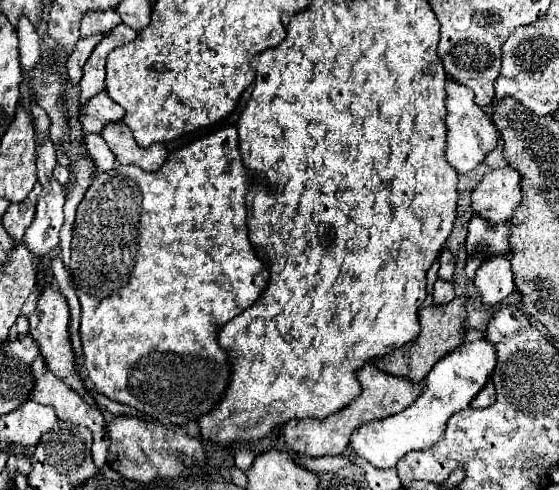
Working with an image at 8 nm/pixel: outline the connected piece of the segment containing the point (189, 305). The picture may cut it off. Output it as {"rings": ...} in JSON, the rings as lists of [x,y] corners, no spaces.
{"rings":[[[224,127],[212,135],[196,139],[194,143],[182,149],[172,151],[166,163],[154,173],[146,173],[136,165],[118,165],[116,169],[108,173],[100,173],[92,181],[92,187],[88,187],[76,211],[70,269],[72,269],[76,293],[80,297],[80,339],[82,339],[82,349],[84,349],[86,375],[94,383],[94,389],[98,393],[106,395],[112,401],[136,407],[138,411],[158,419],[162,425],[170,425],[170,427],[188,425],[192,421],[198,421],[202,415],[210,413],[222,401],[230,385],[232,363],[230,363],[228,351],[222,349],[218,343],[218,333],[230,319],[234,319],[238,313],[248,309],[260,297],[270,277],[268,263],[264,263],[258,257],[256,247],[248,241],[246,195],[252,187],[252,175],[242,163],[238,142],[236,127]]]}

